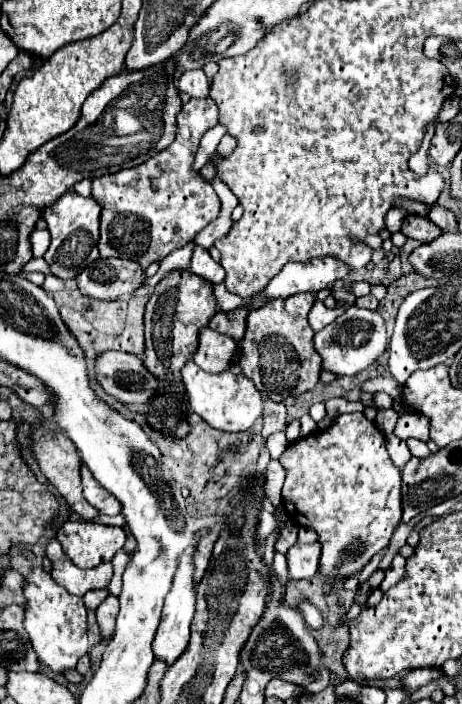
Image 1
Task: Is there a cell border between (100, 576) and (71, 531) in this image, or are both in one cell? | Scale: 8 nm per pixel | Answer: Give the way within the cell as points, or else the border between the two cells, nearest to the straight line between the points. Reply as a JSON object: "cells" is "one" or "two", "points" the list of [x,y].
{"cells":"two","points":[[56,537],[63,546],[68,558],[71,558],[78,568],[92,569],[101,563],[111,562]]}

